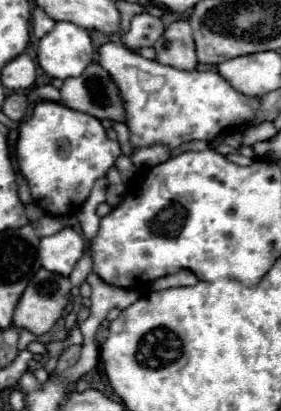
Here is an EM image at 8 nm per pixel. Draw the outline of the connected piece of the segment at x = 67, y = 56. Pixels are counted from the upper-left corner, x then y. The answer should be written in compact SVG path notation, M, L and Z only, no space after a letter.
M56 22L38 44L38 64L50 78L80 76L92 62L94 46L88 30L72 22Z

